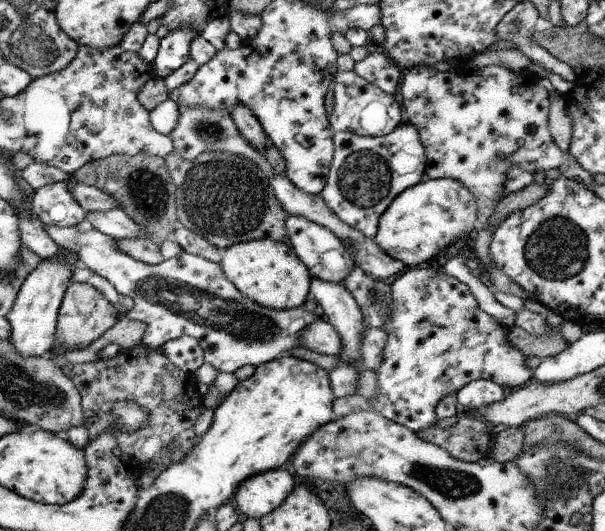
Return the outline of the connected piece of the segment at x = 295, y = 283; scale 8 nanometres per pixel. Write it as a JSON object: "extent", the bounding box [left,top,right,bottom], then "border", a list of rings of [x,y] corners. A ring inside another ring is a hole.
{"extent":[220,238,311,311],"border":[[[263,238],[229,246],[223,250],[220,266],[226,278],[260,306],[283,311],[302,307],[309,298],[311,272],[287,241]]]}

